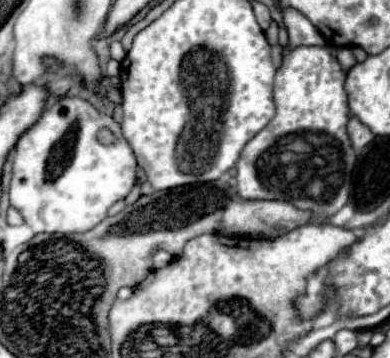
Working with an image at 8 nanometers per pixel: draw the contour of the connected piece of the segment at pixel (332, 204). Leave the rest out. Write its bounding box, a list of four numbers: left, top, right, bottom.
[236,47,356,223]

